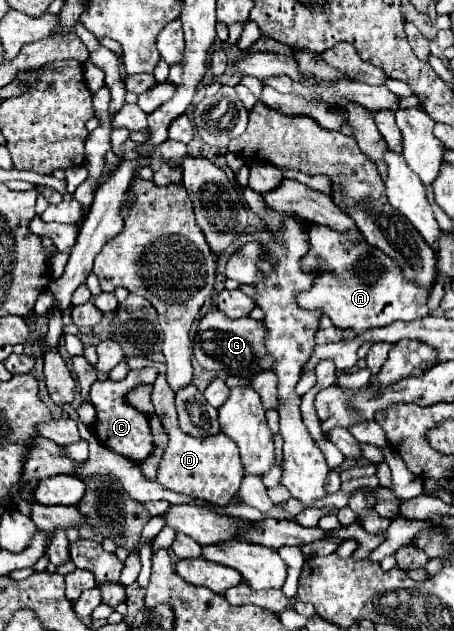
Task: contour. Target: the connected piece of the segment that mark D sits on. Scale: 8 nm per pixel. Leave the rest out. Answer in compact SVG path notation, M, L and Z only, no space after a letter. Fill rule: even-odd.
M163 374L157 376L157 382L151 392L153 408L159 420L163 422L167 434L169 434L169 446L165 448L165 454L159 462L157 470L157 482L165 486L167 490L187 494L191 498L203 498L211 504L227 506L231 498L237 494L241 480L243 480L243 466L239 462L239 450L237 446L225 436L215 434L207 438L193 438L185 432L181 432L177 418L173 418L173 406L175 406L175 392L167 386L167 380Z

